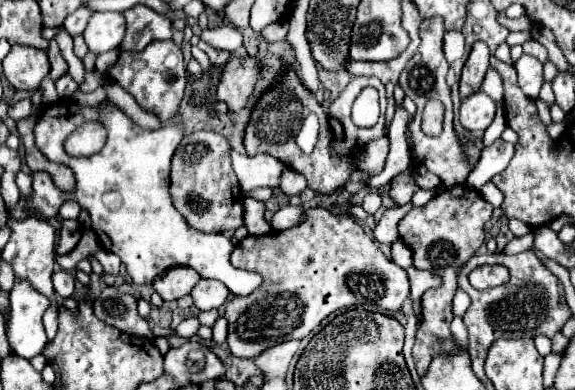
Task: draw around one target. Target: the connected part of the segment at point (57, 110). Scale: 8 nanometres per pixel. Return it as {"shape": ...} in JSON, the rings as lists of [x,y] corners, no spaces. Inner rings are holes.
{"shape":[[[59,99],[55,103],[49,103],[47,107],[43,107],[43,111],[41,111],[41,115],[37,119],[37,125],[33,129],[33,135],[35,135],[37,149],[49,161],[63,163],[63,165],[73,169],[75,179],[77,179],[77,189],[73,193],[63,193],[63,191],[59,191],[55,187],[55,183],[51,181],[49,173],[45,173],[45,171],[31,173],[31,177],[33,177],[33,185],[31,185],[33,197],[29,197],[27,207],[25,207],[25,211],[31,217],[49,221],[51,217],[57,215],[59,207],[65,201],[69,201],[69,199],[77,201],[81,205],[81,209],[85,209],[89,213],[91,227],[97,233],[101,247],[111,251],[111,253],[117,253],[121,257],[121,261],[127,267],[127,273],[131,275],[133,283],[137,283],[137,285],[151,283],[157,275],[169,271],[171,267],[191,267],[203,279],[221,281],[223,285],[227,285],[231,295],[237,295],[237,297],[247,297],[249,293],[253,293],[261,285],[261,275],[259,273],[251,273],[251,271],[245,271],[245,269],[235,269],[229,263],[229,255],[233,251],[233,245],[231,245],[229,237],[225,237],[221,233],[195,231],[193,227],[187,225],[185,217],[181,217],[181,213],[173,207],[173,199],[171,199],[171,193],[169,193],[169,165],[171,165],[171,157],[173,157],[179,141],[183,139],[183,125],[181,123],[169,121],[161,129],[153,131],[153,129],[143,129],[137,123],[133,123],[133,119],[129,115],[125,115],[119,107],[115,107],[111,101],[105,101],[103,105],[97,105],[97,107],[81,107],[73,99]],[[97,115],[101,117],[103,125],[109,131],[105,147],[99,153],[91,155],[91,157],[77,157],[79,161],[73,163],[75,157],[65,151],[63,143],[73,133],[73,129],[77,129],[79,123],[87,121],[89,117],[97,117]]]}

